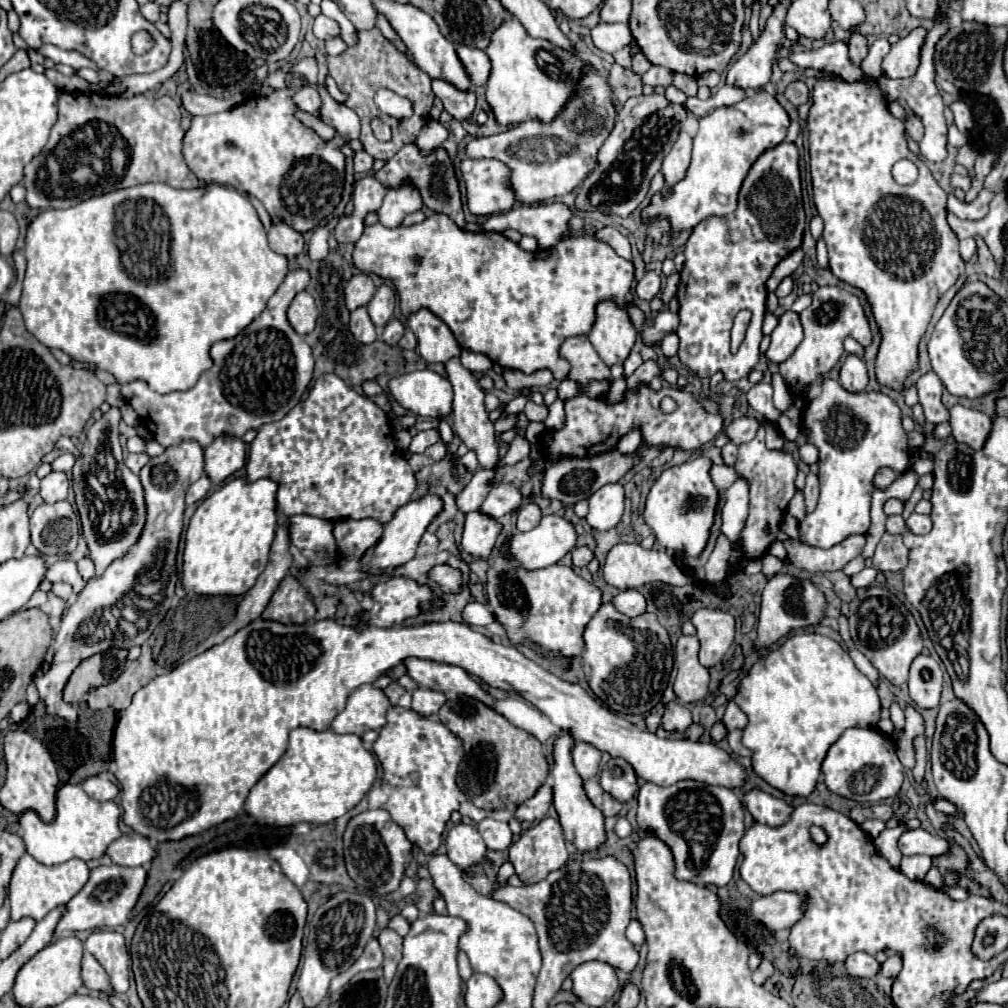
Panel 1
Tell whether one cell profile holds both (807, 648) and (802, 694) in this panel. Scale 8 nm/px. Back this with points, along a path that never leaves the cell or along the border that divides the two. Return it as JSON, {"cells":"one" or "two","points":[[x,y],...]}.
{"cells":"one","points":[[806,671]]}

